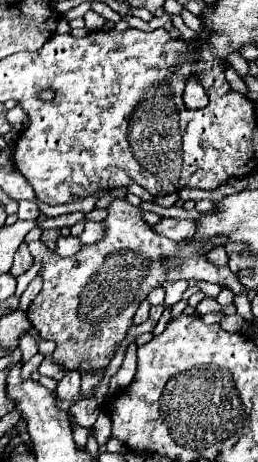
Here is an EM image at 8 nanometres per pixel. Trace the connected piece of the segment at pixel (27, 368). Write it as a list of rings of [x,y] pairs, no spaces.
[[[37,353],[29,361],[21,361],[21,365],[23,365],[23,371],[21,371],[23,373],[23,379],[29,379],[31,373],[37,371],[37,367],[43,363],[43,359],[45,359],[45,355],[43,353]]]

